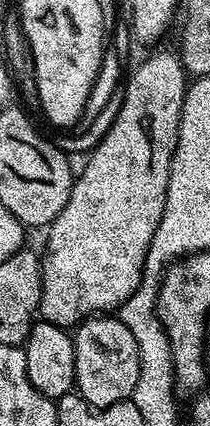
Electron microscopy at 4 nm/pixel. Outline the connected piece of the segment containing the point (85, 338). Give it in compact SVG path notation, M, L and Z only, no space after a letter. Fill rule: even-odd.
M95 316L78 323L73 331L76 348L77 393L92 407L111 406L133 399L136 380L140 376L140 356L136 336L124 328L116 316Z

